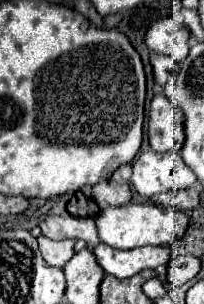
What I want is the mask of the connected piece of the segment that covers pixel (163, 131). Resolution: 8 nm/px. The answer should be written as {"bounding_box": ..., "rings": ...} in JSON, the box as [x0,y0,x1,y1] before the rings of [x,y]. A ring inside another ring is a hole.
{"bounding_box":[147,94,183,152],"rings":[[[161,94],[151,102],[147,138],[155,152],[179,152],[183,146],[183,112]]]}

